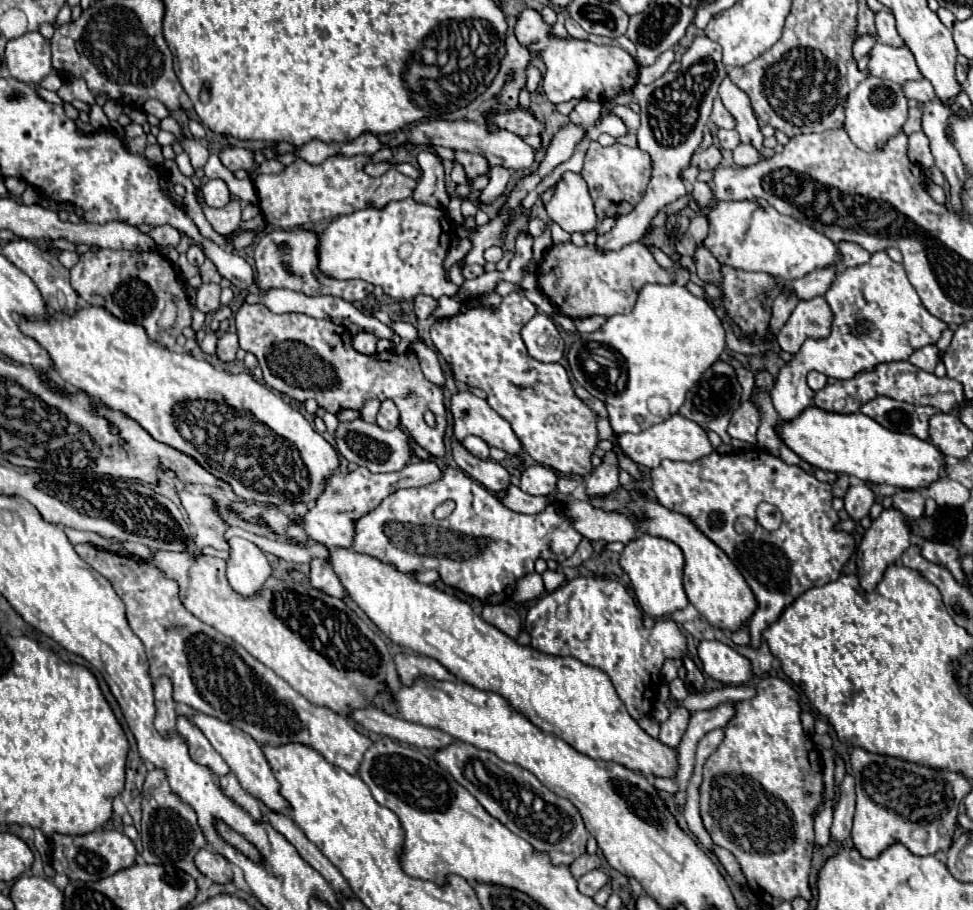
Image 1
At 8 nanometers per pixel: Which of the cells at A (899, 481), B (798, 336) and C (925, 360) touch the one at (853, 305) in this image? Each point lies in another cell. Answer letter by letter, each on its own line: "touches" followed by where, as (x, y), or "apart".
A: touches (796, 417)
B: touches (828, 332)
C: touches (919, 349)

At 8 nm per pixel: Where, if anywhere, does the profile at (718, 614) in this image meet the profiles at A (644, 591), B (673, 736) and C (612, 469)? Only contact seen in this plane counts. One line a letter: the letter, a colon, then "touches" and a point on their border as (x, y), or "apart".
A: touches (683, 558)
B: apart
C: touches (605, 495)

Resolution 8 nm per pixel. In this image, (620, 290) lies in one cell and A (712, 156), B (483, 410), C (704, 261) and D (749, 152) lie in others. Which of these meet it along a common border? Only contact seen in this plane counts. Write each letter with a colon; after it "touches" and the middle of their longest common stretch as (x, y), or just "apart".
A: apart
B: apart
C: apart
D: apart

